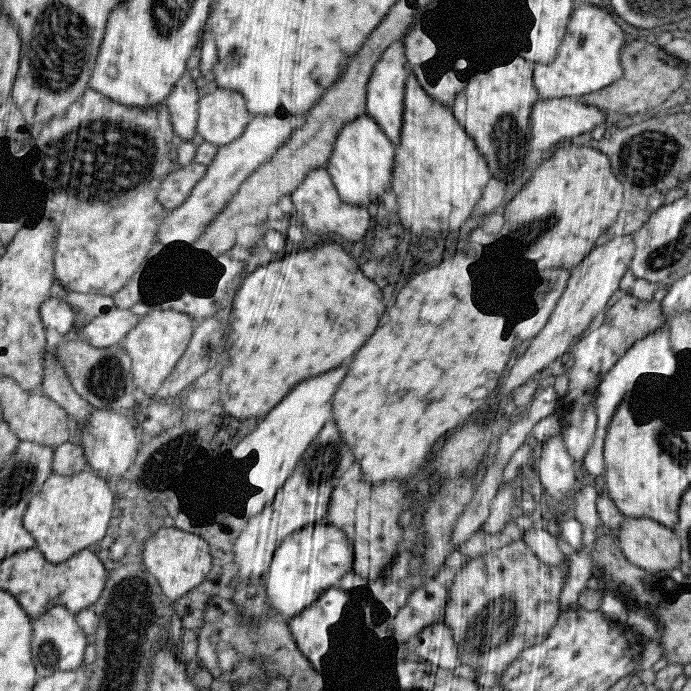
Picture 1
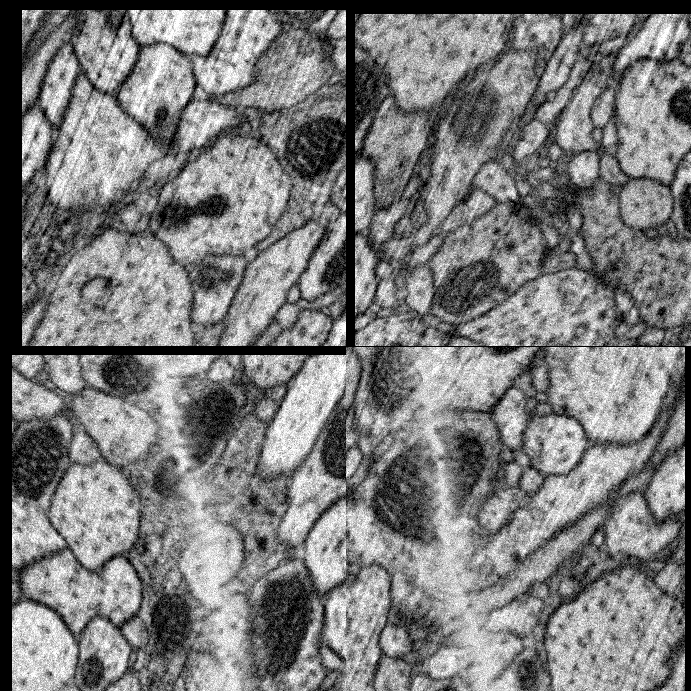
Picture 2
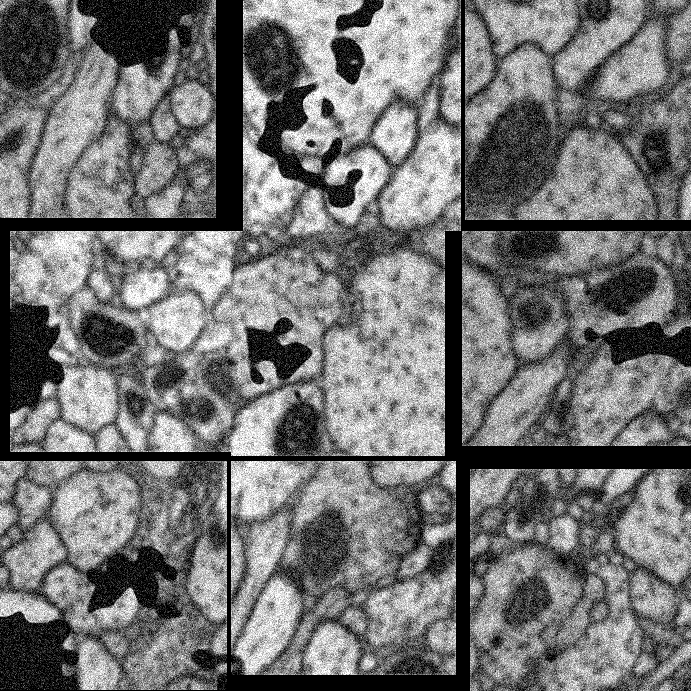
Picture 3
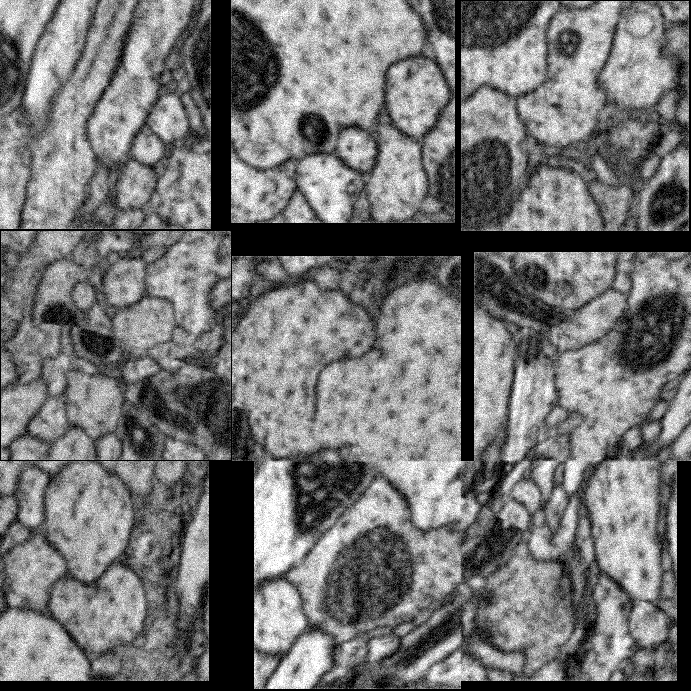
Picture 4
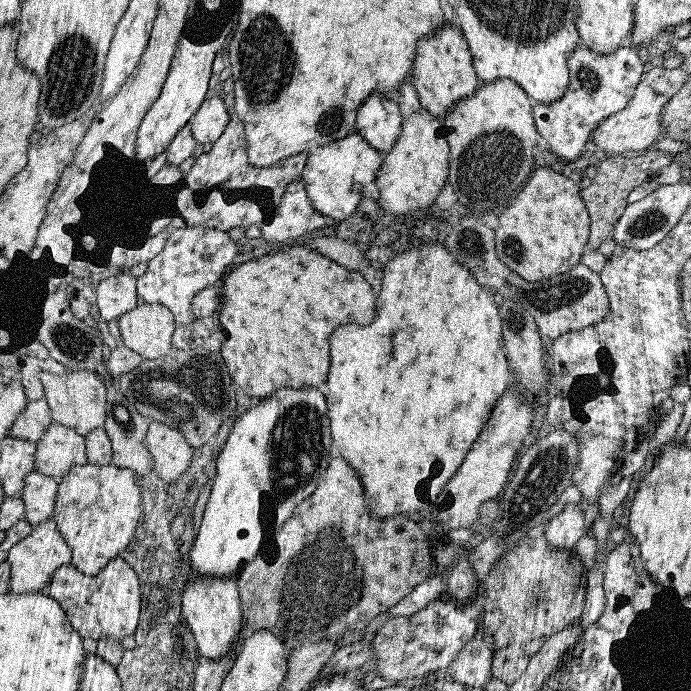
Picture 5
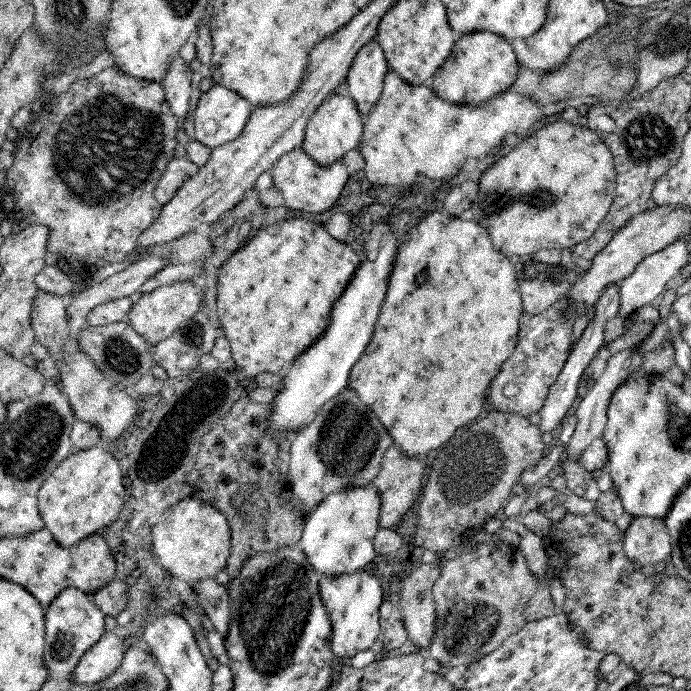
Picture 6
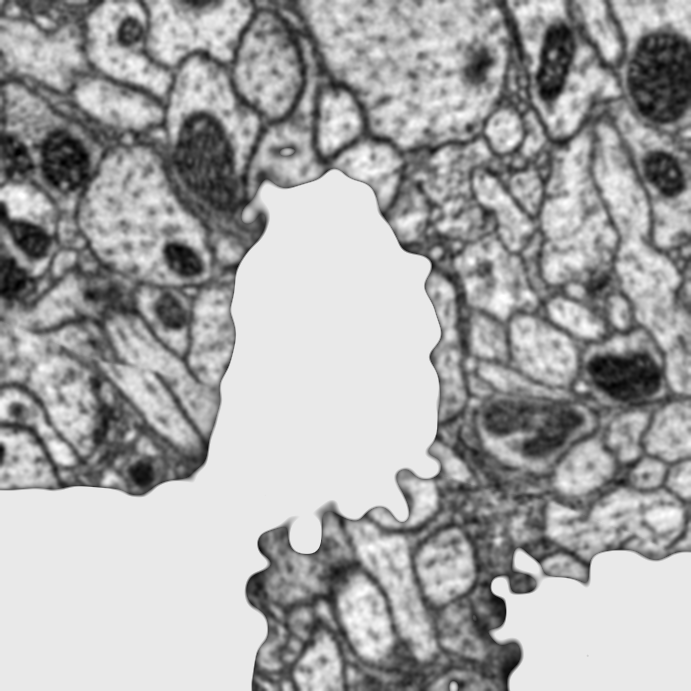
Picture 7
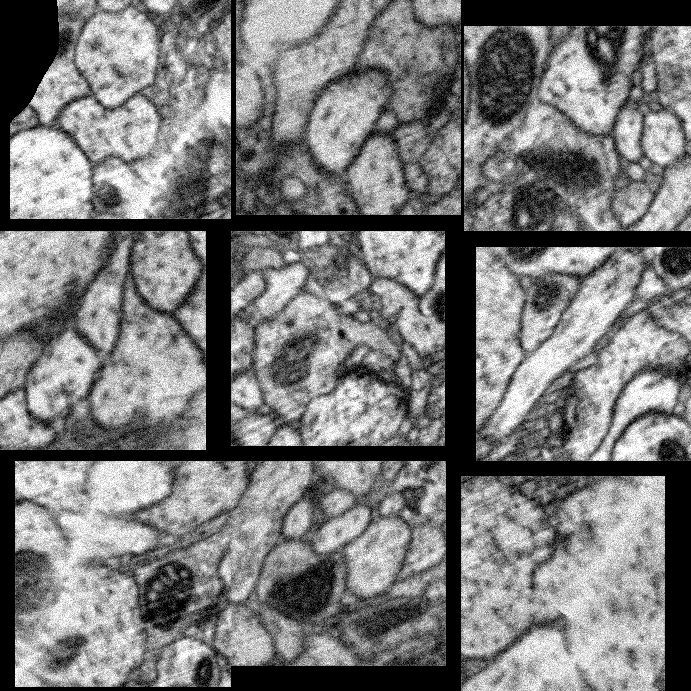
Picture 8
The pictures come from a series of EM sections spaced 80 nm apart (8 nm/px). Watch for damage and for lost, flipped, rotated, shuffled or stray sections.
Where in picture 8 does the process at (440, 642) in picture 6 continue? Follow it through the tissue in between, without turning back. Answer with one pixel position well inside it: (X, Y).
(298, 355)

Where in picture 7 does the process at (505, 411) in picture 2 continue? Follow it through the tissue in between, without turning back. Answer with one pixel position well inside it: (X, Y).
(535, 141)

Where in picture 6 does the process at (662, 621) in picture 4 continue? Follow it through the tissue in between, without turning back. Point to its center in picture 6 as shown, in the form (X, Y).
(646, 540)

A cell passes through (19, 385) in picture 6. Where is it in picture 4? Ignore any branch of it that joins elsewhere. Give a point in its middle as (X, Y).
(96, 404)

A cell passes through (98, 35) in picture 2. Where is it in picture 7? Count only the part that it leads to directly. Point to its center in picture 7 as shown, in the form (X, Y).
(267, 75)

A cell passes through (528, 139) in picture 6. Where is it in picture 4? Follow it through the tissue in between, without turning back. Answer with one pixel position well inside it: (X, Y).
(568, 261)

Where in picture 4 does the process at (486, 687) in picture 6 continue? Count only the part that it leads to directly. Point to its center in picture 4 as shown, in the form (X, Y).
(588, 669)

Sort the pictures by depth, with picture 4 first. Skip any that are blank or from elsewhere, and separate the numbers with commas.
4, 5, 3, 7, 8, 1, 2, 6

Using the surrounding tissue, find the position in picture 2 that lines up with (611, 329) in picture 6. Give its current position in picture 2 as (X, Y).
(286, 329)

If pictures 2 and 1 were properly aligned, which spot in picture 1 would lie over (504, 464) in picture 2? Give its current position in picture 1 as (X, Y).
(177, 145)

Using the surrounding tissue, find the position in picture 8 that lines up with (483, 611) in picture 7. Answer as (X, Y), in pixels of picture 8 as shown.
(210, 145)

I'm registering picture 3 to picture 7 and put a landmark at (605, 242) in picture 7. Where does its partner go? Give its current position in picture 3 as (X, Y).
(68, 210)

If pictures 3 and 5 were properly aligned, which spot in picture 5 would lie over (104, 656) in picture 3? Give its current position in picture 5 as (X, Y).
(103, 658)

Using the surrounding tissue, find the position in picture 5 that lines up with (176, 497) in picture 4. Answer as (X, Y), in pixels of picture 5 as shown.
(186, 498)

